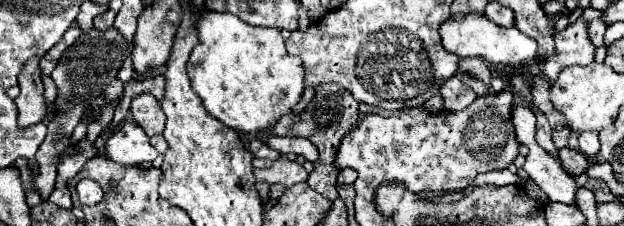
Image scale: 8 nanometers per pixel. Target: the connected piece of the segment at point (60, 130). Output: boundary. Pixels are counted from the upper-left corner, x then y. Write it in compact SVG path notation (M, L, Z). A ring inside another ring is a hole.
M114 26L104 32L98 28L92 28L92 30L84 32L80 36L80 40L76 40L72 44L72 48L68 48L64 52L64 56L60 58L56 70L52 72L52 80L58 86L56 114L48 122L48 134L46 134L44 142L40 144L40 152L36 152L36 160L40 160L40 180L36 180L36 188L40 188L42 200L46 200L50 196L54 182L56 182L56 172L52 172L52 156L56 156L56 152L60 152L60 148L70 146L70 134L82 122L82 110L88 108L104 92L108 82L116 78L122 62L128 58L132 48L134 48L134 44L128 42Z

